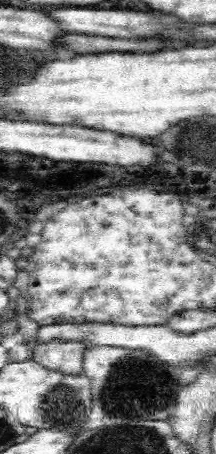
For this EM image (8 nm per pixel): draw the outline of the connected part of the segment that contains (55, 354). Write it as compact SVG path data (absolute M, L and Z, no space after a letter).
M50 340L46 344L38 344L32 350L32 359L48 370L67 375L84 375L84 352L86 347L78 342Z

